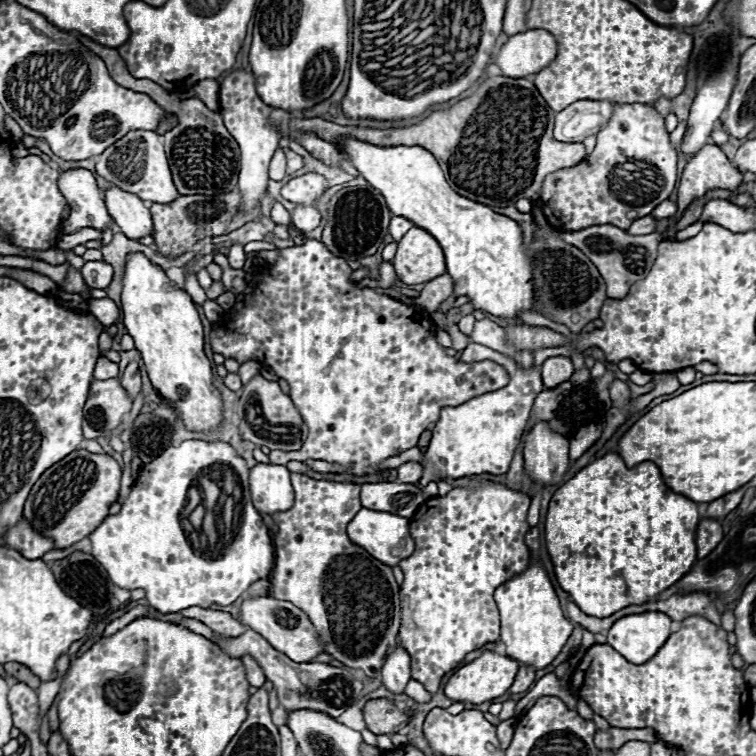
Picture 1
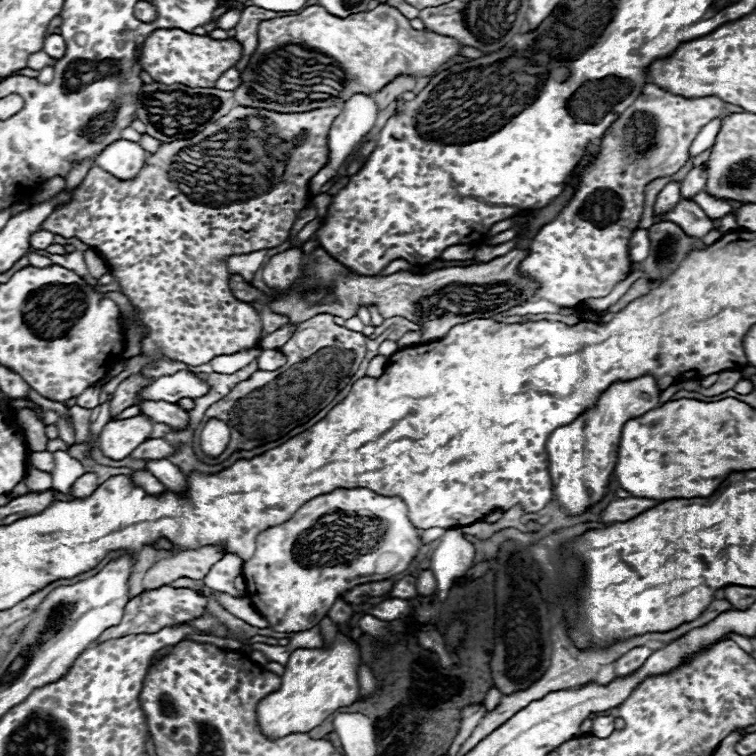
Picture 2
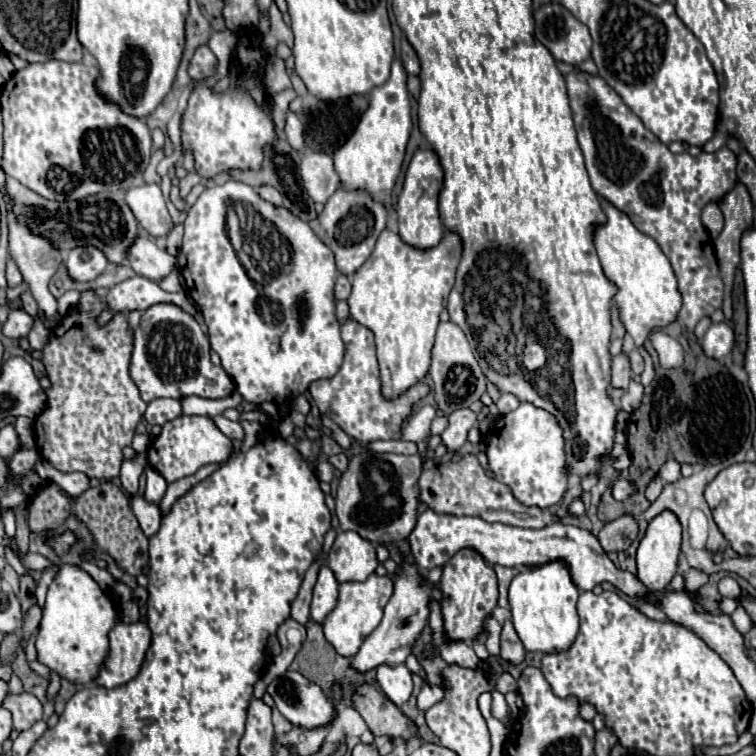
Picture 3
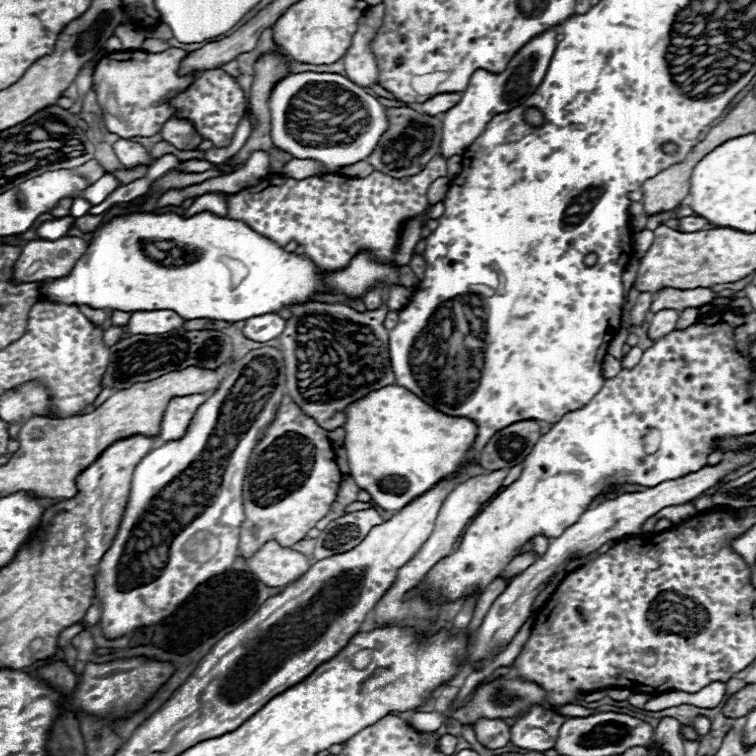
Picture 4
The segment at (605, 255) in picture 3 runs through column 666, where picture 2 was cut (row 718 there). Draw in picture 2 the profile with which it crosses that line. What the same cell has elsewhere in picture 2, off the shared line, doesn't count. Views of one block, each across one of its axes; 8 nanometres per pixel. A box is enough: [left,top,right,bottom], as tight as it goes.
[258,632,360,738]

